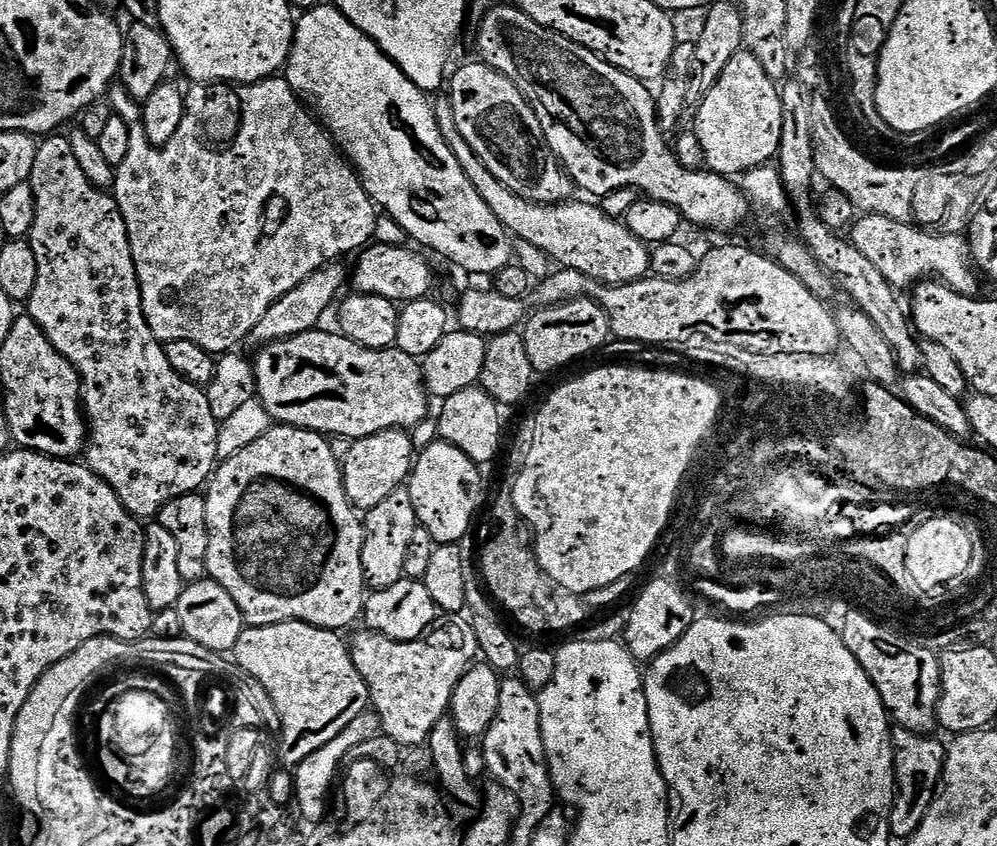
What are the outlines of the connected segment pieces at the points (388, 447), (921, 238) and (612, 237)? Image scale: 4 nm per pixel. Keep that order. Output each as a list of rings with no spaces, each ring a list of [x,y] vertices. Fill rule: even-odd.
[[[392,429],[364,439],[353,441],[352,453],[342,460],[342,467],[353,505],[362,512],[380,506],[382,502],[395,495],[406,480],[411,477],[416,462],[416,449],[403,429]]]
[[[861,215],[850,228],[850,242],[855,248],[878,266],[882,276],[897,290],[911,289],[914,285],[932,277],[941,280],[955,292],[977,297],[980,279],[971,241],[964,235],[946,234],[934,236],[917,225],[898,222],[882,215]]]
[[[521,199],[520,208],[495,209],[498,222],[515,239],[526,239],[542,250],[553,265],[578,270],[605,286],[633,284],[650,272],[650,248],[643,244],[619,219],[611,220],[592,204],[536,204]]]

